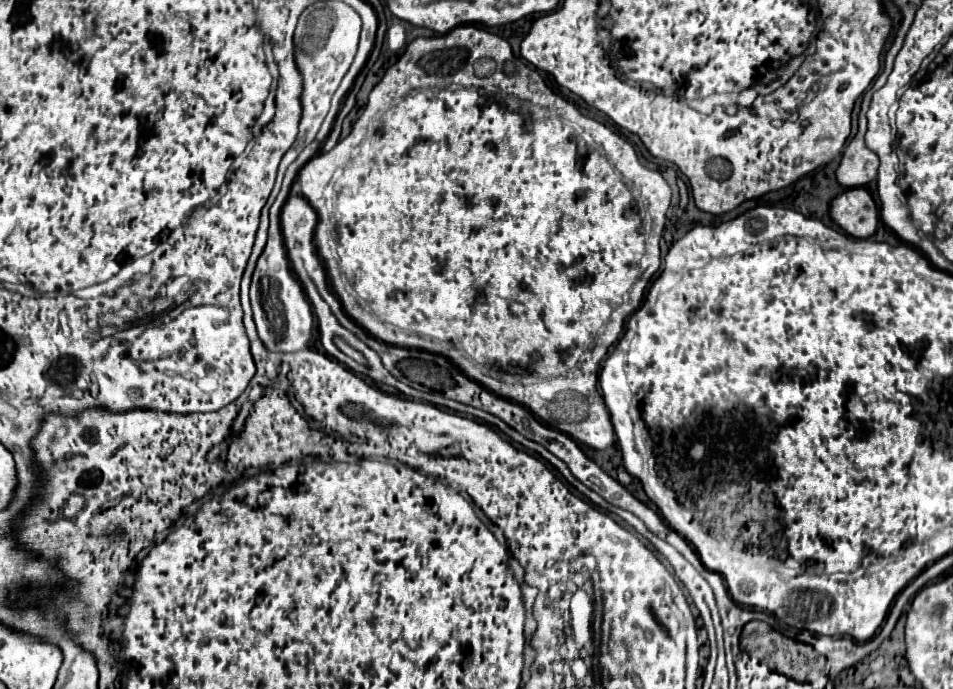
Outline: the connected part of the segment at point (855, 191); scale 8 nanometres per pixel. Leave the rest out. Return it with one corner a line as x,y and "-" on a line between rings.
850,188
830,202
830,218
854,238
870,238
878,226
878,208
864,188

